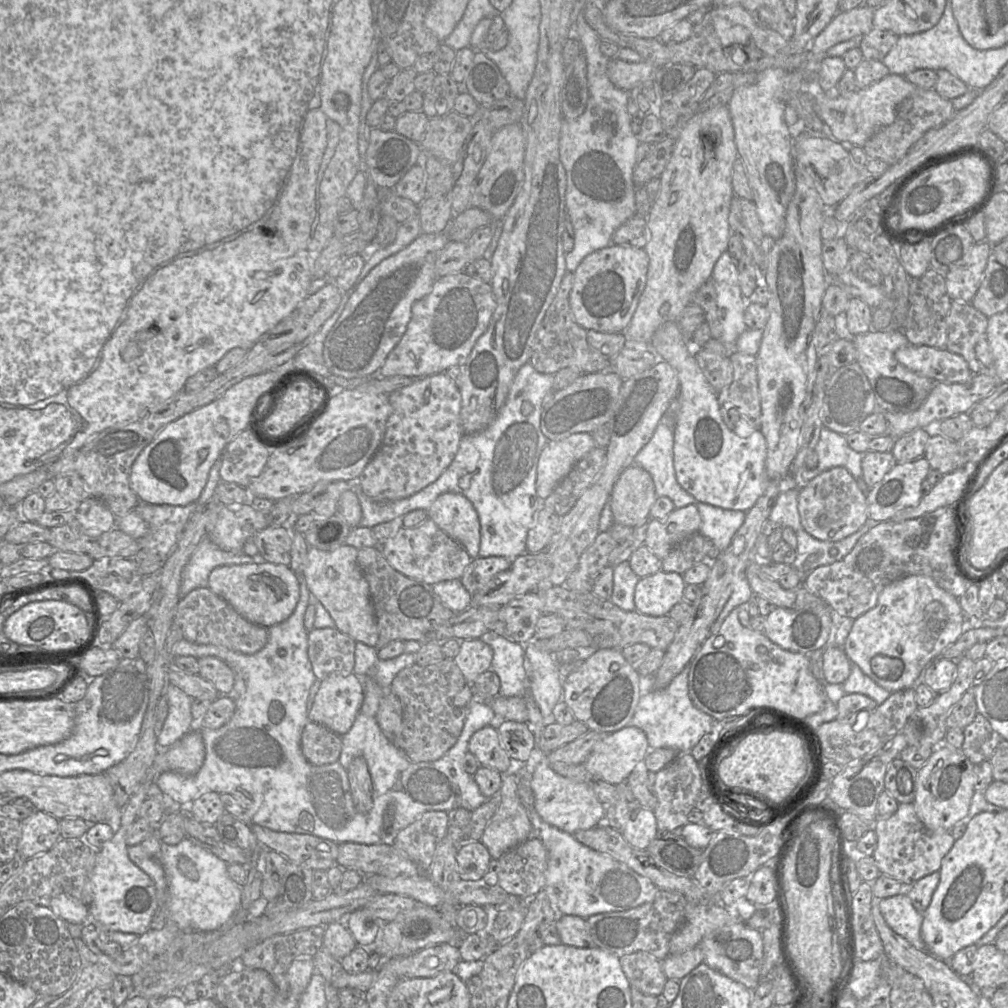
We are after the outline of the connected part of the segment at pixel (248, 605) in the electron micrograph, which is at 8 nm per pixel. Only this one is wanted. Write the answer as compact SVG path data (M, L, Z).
M267 562L264 564L219 566L210 573L208 588L226 600L245 619L267 629L288 619L300 598L299 580L290 567Z

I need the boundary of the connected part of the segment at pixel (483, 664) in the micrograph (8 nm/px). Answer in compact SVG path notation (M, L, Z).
M467 638L460 641L459 653L454 662L468 684L473 684L477 677L490 670L493 659L492 648L480 638Z

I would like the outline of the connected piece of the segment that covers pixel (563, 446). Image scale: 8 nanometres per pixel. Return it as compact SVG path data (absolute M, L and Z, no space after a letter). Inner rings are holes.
M590 433L573 434L558 441L549 441L537 465L536 492L545 500L588 452L596 448Z

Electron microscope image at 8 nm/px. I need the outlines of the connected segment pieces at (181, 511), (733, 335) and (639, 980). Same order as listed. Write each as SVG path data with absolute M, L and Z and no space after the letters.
M140 502L135 510L137 514L148 525L148 533L141 539L137 539L140 544L140 551L143 553L158 554L162 558L167 558L170 552L173 550L191 516L201 509L196 502L188 505L155 505L149 503Z
M727 251L716 261L711 278L716 289L716 301L723 329L718 340L725 346L734 346L740 334L747 329L744 309L748 298L742 296L738 270Z
M642 951L619 958L631 988L646 995L662 995L667 977L662 970L661 960Z

